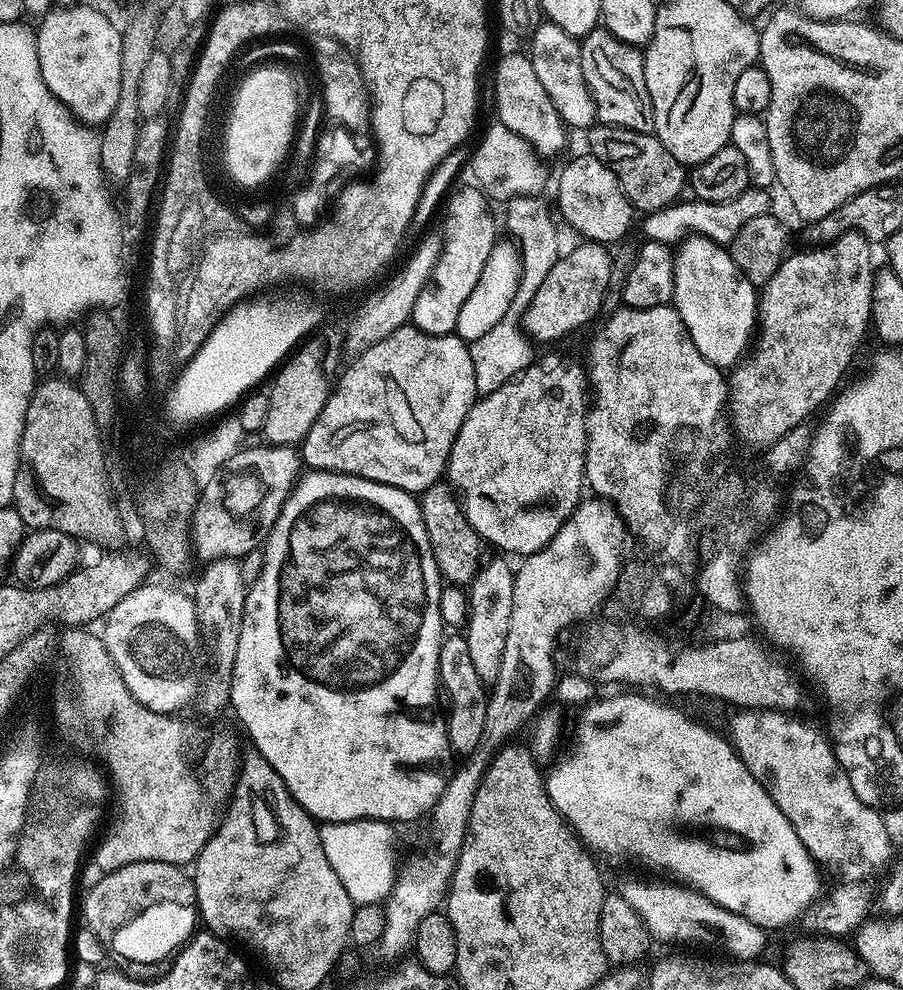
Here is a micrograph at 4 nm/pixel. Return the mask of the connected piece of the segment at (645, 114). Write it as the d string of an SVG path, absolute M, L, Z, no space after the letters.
M598 26L580 40L582 74L594 98L596 118L601 124L622 126L626 130L652 132L655 126L650 91L646 88L644 53L639 47L626 44Z

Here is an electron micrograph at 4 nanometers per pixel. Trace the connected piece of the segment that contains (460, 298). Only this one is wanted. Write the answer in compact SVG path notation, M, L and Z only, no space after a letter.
M476 186L459 188L451 193L447 201L448 232L443 235L444 246L432 271L430 286L424 288L422 294L418 294L418 302L414 302L410 321L411 327L435 336L451 336L455 333L458 313L466 298L470 298L470 290L474 290L474 285L478 283L482 266L486 266L486 258L490 258L490 250L494 250L498 243L496 220L488 205L489 197Z

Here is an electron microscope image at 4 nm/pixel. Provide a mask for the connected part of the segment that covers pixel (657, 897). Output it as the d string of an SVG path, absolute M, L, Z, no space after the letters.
M634 882L621 889L620 894L643 918L649 937L660 942L698 942L708 946L724 948L725 957L738 962L752 962L759 956L766 944L765 929L750 922L747 915L728 911L723 905L703 896L699 891L678 884L648 884Z

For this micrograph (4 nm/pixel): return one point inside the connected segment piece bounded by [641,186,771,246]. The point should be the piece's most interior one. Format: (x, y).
(720, 222)

